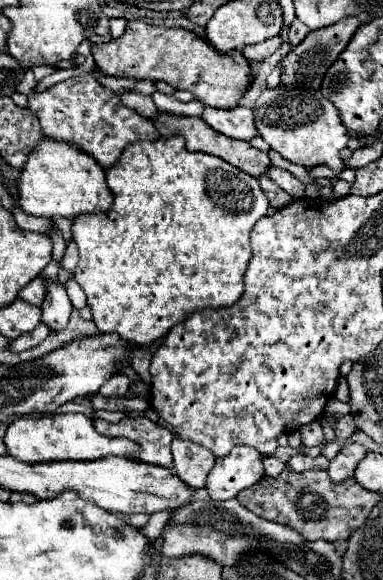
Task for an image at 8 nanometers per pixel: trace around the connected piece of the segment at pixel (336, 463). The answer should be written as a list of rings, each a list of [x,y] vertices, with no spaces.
[[[347,444],[339,450],[339,454],[329,460],[329,466],[327,466],[327,472],[331,476],[333,482],[341,482],[349,476],[353,476],[353,468],[359,464],[361,456],[365,456],[365,448],[361,444]]]

